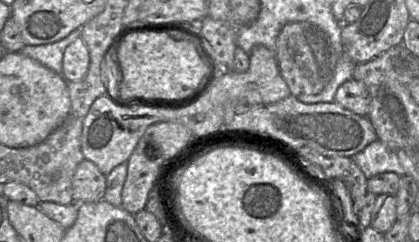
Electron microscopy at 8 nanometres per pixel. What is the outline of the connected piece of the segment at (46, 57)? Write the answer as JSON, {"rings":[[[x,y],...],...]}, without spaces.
{"rings":[[[79,27],[58,42],[44,45],[25,45],[20,52],[25,56],[35,59],[57,74],[62,75],[65,49],[69,44],[79,38],[81,34],[82,27]]]}

